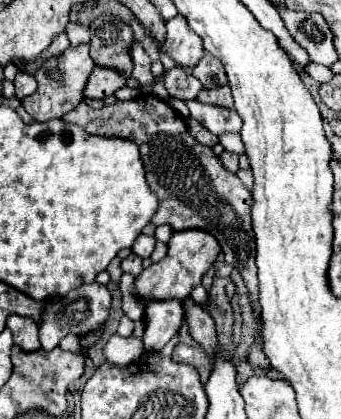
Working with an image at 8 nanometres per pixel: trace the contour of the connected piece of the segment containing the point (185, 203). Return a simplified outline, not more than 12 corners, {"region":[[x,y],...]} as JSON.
{"region":[[163,100],[67,118],[139,146],[155,226],[211,232],[255,316],[251,192]]}

